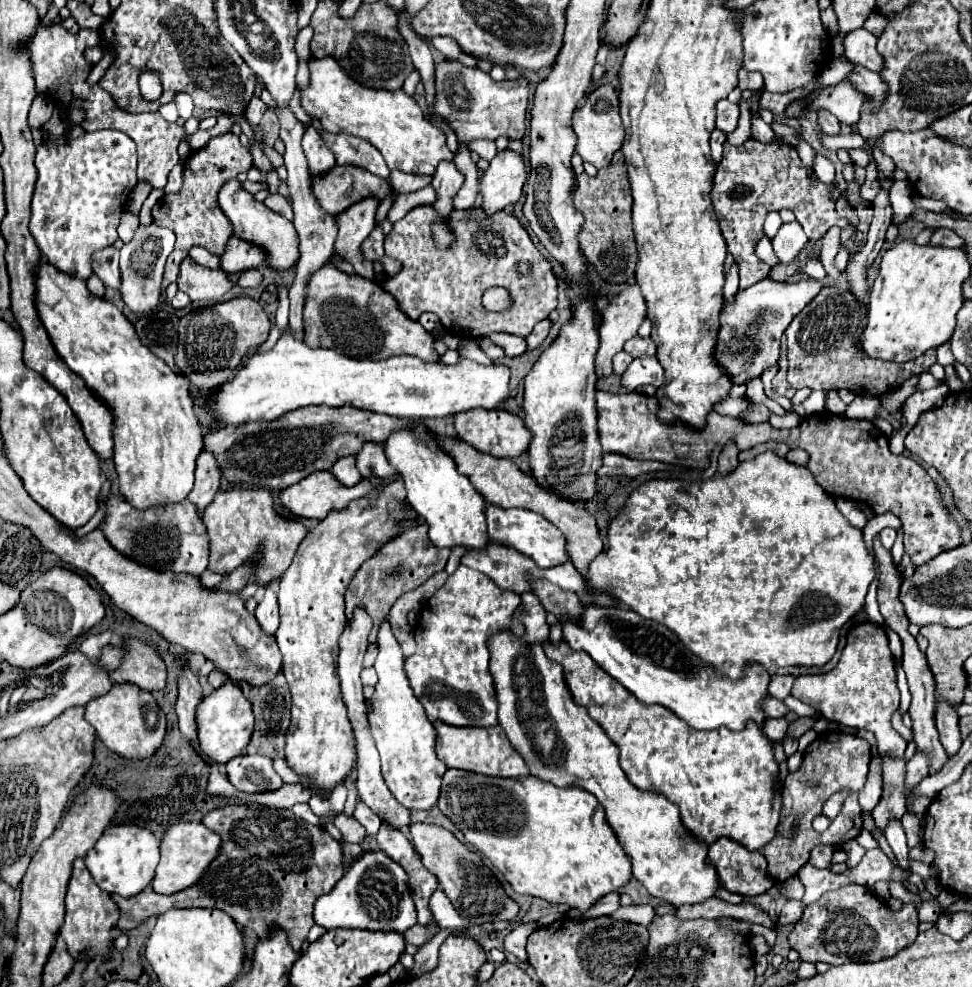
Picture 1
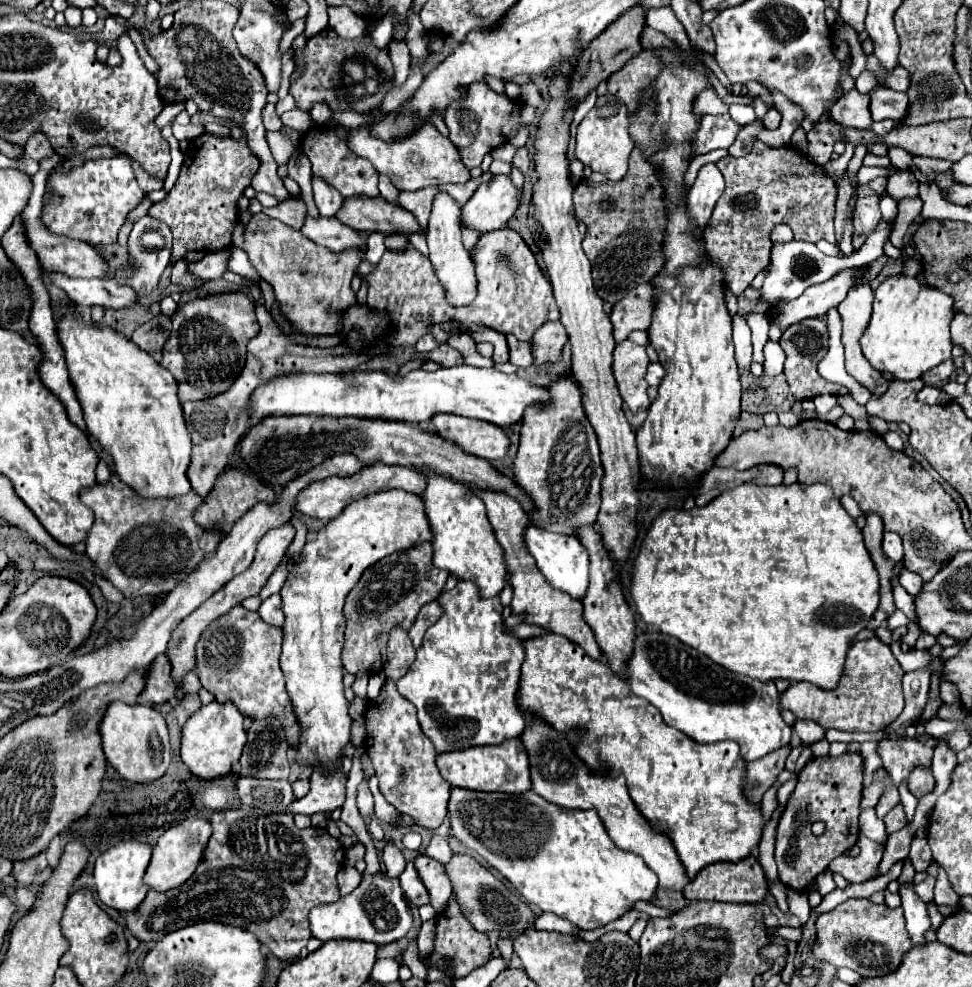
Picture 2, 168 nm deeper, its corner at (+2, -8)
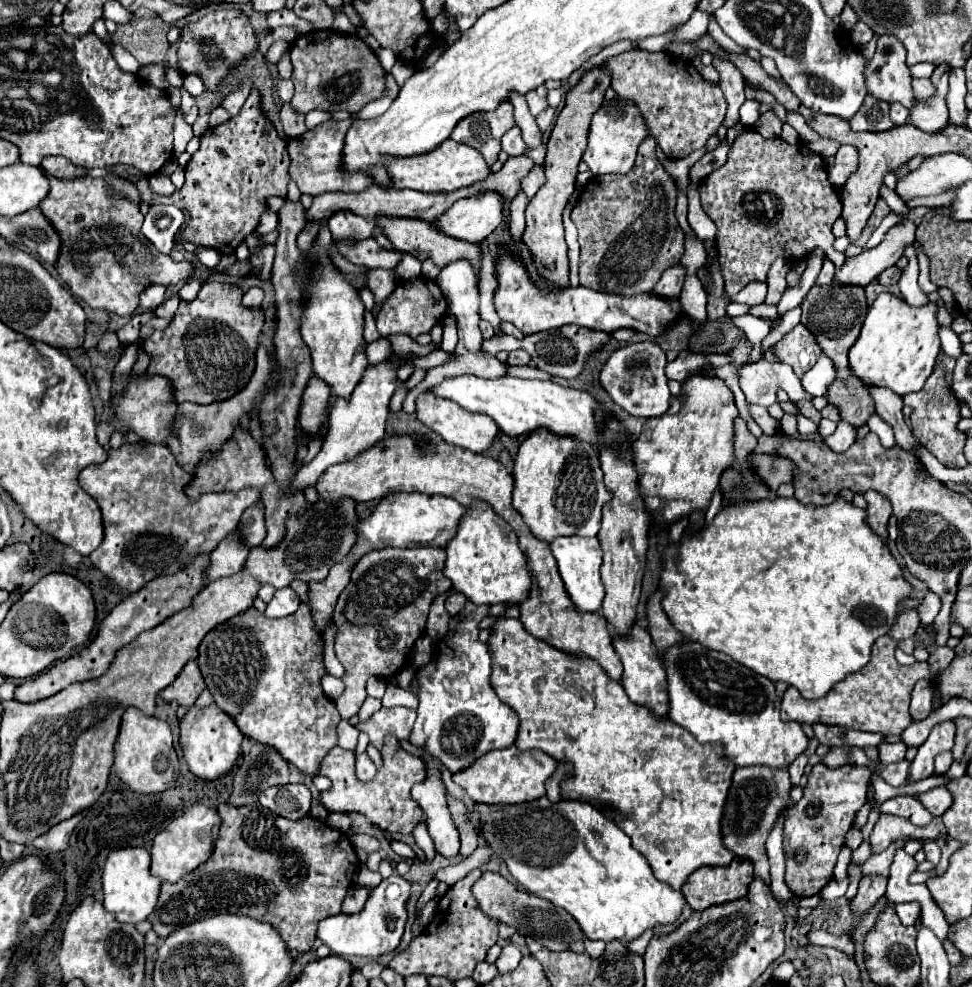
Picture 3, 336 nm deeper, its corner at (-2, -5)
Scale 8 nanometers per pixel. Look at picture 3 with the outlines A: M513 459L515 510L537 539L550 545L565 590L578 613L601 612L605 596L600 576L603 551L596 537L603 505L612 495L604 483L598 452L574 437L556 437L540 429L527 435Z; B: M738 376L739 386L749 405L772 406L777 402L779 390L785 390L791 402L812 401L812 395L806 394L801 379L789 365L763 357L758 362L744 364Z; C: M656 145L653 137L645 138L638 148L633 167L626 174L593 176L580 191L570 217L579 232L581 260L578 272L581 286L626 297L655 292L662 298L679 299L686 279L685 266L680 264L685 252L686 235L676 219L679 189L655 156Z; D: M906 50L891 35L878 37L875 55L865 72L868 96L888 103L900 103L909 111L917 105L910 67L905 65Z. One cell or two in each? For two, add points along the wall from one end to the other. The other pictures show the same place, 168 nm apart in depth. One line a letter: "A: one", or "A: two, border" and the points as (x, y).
A: two, border (595, 537), (564, 535), (558, 537), (550, 545)
B: one
C: two, border (679, 262), (677, 265), (669, 267), (660, 276), (652, 291)
D: one

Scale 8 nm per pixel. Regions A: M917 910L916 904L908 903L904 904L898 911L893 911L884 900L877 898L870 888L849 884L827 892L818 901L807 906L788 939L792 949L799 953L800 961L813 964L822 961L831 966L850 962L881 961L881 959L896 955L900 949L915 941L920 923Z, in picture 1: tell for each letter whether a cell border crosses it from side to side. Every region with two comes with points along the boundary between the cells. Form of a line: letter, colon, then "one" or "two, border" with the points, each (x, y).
A: one

